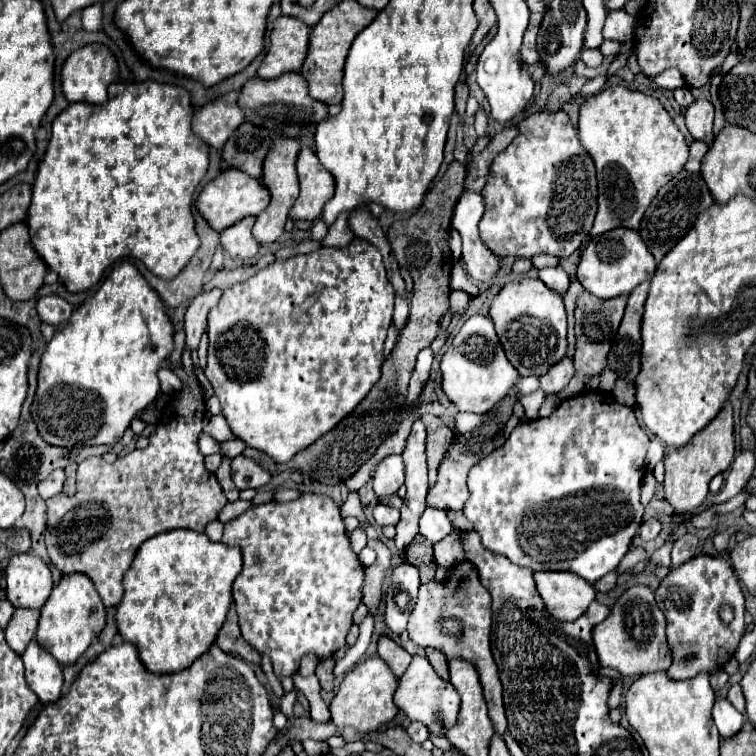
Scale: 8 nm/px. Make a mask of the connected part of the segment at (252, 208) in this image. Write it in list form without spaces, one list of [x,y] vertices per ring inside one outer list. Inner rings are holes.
[[[226,169],[214,181],[210,181],[202,193],[198,195],[196,207],[216,227],[216,231],[224,231],[226,227],[242,221],[244,217],[258,217],[270,205],[270,191],[260,179],[252,179],[240,169]]]

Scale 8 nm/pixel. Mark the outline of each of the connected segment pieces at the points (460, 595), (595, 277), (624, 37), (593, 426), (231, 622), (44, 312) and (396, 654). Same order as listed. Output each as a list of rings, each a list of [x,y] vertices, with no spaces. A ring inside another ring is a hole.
[[[460,561],[450,567],[446,581],[430,581],[420,587],[418,603],[408,621],[410,639],[422,647],[434,647],[448,657],[460,657],[472,663],[480,675],[480,683],[484,689],[484,697],[490,709],[490,717],[494,721],[496,733],[502,735],[506,731],[506,715],[502,705],[502,685],[498,679],[496,663],[490,653],[490,595],[482,587],[476,575],[476,567],[468,561]],[[444,619],[456,619],[462,629],[454,635],[444,631]]]
[[[618,227],[590,239],[590,243],[580,253],[576,277],[588,293],[596,295],[598,299],[612,299],[616,295],[630,293],[644,281],[650,281],[654,271],[656,271],[656,261],[652,259],[648,247],[644,247],[644,241],[640,239],[638,231]]]
[[[624,9],[610,11],[606,17],[606,23],[604,23],[604,39],[632,43],[634,29],[636,29],[636,19],[632,15],[628,15]]]
[[[586,391],[580,395],[574,395],[572,399],[564,399],[552,415],[540,417],[534,421],[526,421],[514,427],[510,433],[508,441],[500,447],[494,449],[490,455],[480,459],[468,475],[468,489],[470,489],[470,499],[464,507],[464,515],[468,521],[474,523],[474,529],[482,537],[482,545],[488,547],[490,551],[508,557],[512,563],[530,567],[532,571],[572,571],[586,579],[590,585],[594,585],[598,579],[602,579],[606,573],[614,571],[622,557],[628,553],[628,545],[632,537],[636,535],[640,523],[642,523],[642,513],[644,507],[640,505],[640,483],[644,477],[644,457],[648,449],[648,437],[642,431],[642,427],[636,421],[634,409],[618,403],[610,393],[604,391]]]
[[[232,605],[226,617],[224,627],[220,629],[218,637],[216,637],[216,645],[230,655],[236,655],[248,663],[258,663],[260,655],[256,655],[256,651],[252,651],[252,647],[248,647],[248,643],[244,643],[244,637],[240,635],[240,627],[238,627],[238,615],[236,615],[236,607]]]
[[[44,295],[44,297],[38,299],[36,309],[38,309],[38,315],[40,315],[42,321],[56,327],[56,325],[66,323],[70,319],[74,307],[58,295]]]
[[[382,635],[382,637],[378,639],[378,655],[386,661],[386,665],[392,669],[392,673],[394,673],[396,677],[400,677],[400,675],[406,671],[410,659],[412,659],[412,655],[410,655],[408,651],[404,651],[400,645],[396,645],[396,643],[394,643],[390,637],[386,637],[386,635]]]

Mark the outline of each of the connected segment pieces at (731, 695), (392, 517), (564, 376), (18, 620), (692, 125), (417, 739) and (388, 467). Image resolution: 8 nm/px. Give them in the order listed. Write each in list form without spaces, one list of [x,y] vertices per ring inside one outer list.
[[[734,683],[734,685],[728,689],[728,701],[730,701],[740,713],[744,713],[744,695],[742,695],[740,683]]]
[[[378,503],[376,507],[374,507],[374,521],[378,523],[378,525],[396,525],[398,521],[400,521],[400,511],[398,509],[394,509],[394,507],[390,507],[390,505],[382,505],[382,503]]]
[[[564,357],[560,363],[556,363],[556,367],[552,367],[552,371],[540,377],[540,387],[544,389],[544,393],[560,393],[568,385],[572,375],[574,375],[572,361]]]
[[[16,609],[8,627],[4,629],[6,641],[12,651],[22,653],[24,647],[34,639],[36,627],[38,627],[40,611],[36,609]]]
[[[696,99],[684,113],[686,127],[696,141],[710,145],[714,141],[712,123],[714,123],[714,105],[706,99]]]
[[[410,723],[408,735],[410,735],[410,739],[412,739],[414,743],[424,743],[430,733],[428,733],[428,729],[426,729],[422,723]]]
[[[400,455],[386,457],[374,471],[374,493],[376,497],[394,495],[400,485],[404,485],[404,463]]]

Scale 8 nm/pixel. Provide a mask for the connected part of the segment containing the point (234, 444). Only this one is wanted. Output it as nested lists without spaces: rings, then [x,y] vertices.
[[[228,441],[228,443],[222,443],[222,445],[220,445],[222,455],[228,457],[228,459],[234,459],[238,453],[244,451],[244,447],[246,447],[246,445],[244,445],[242,441],[240,441],[240,443],[238,443],[238,441]]]

